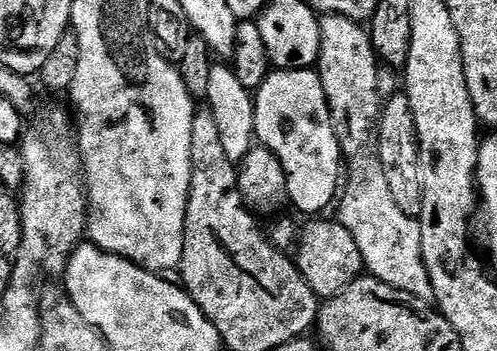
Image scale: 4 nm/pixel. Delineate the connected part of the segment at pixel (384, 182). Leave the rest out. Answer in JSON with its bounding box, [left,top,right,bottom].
[337,162,433,299]

